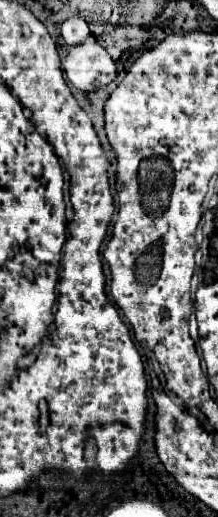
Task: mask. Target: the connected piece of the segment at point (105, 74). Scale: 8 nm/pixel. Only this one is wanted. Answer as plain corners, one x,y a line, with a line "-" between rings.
82,42
72,46
62,62
68,80
84,92
98,90
112,82
118,72
110,54
96,42

